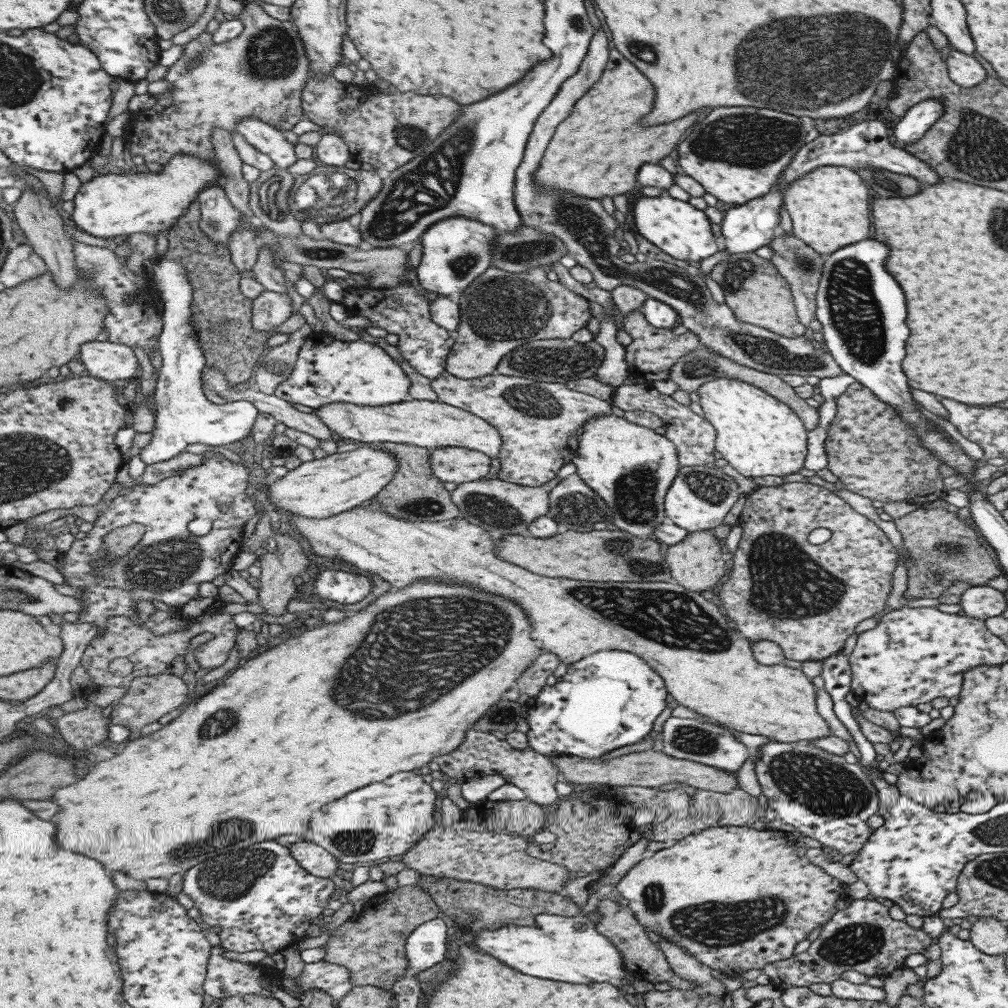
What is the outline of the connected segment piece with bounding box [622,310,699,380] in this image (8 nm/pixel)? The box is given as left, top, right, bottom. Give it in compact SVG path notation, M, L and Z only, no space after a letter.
M640 310L629 312L629 316L623 316L623 332L631 337L631 342L624 347L625 360L633 362L633 368L638 376L648 379L666 380L670 368L682 357L698 347L698 338L691 331L674 334L671 330L659 330L649 325L642 316Z

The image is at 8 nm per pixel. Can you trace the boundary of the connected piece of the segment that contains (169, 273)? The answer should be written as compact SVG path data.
M165 252L161 257L156 254L151 258L153 261L154 278L159 286L160 297L163 300L162 314L164 329L160 334L160 351L162 352L163 364L160 366L160 376L158 386L154 393L154 404L156 409L156 427L152 432L152 438L148 445L139 451L140 458L147 465L157 464L158 462L171 460L174 456L185 453L185 448L189 444L207 444L207 446L225 446L225 444L233 444L237 440L243 440L251 434L257 414L260 410L254 402L248 399L226 402L222 405L214 404L207 400L205 392L203 392L203 371L206 368L207 359L204 357L202 346L200 345L198 336L196 336L196 328L194 328L193 311L193 288L187 279L185 268L181 266L179 261L173 261L167 257L169 252Z

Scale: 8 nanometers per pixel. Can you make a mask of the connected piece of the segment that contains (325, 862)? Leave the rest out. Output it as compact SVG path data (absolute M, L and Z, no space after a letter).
M304 837L290 846L294 858L309 873L315 876L331 878L339 869L339 859L326 848L307 841Z

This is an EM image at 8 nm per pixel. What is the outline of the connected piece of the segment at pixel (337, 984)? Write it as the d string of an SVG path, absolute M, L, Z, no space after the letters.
M324 958L315 963L307 963L302 973L296 978L298 991L292 994L299 1000L302 994L312 988L320 988L339 1001L354 986L350 980L349 969L340 964L327 962Z

